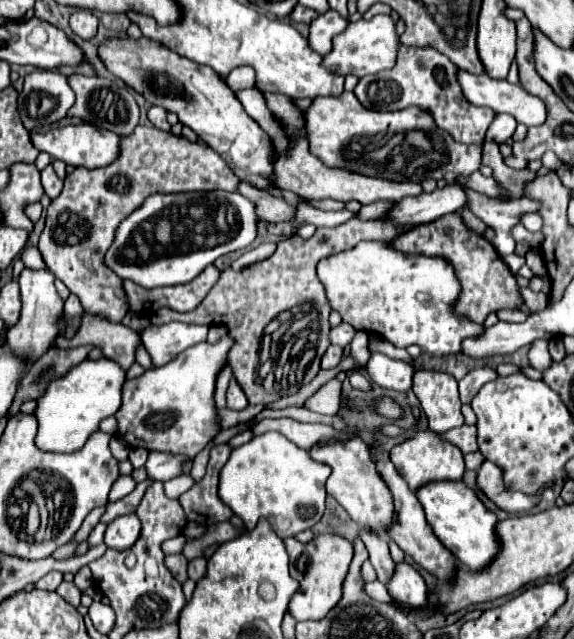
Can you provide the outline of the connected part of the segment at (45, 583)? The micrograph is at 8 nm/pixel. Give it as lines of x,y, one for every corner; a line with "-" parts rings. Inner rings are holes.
54,571
54,573
48,573
46,577
42,577
34,587
42,589
42,591
56,591
56,587
58,587
60,581
62,581
62,573

